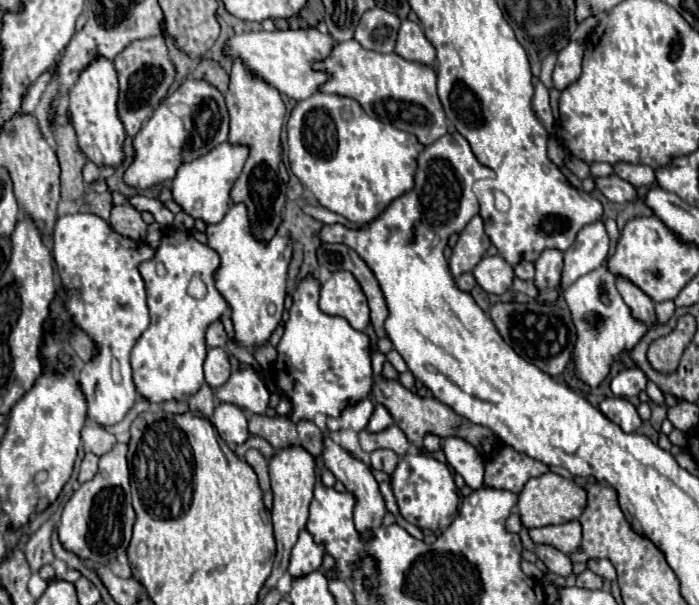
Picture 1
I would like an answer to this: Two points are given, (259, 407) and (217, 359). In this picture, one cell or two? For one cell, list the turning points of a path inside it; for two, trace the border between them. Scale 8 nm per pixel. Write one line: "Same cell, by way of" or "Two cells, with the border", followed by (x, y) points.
Two cells, with the border (213, 389), (218, 389), (220, 386), (223, 386), (230, 379), (231, 373), (233, 372)

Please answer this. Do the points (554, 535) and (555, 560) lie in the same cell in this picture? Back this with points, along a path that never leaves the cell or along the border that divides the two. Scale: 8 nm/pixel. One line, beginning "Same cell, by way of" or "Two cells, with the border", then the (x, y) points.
Two cells, with the border (536, 544), (547, 544), (553, 546), (554, 548), (557, 548), (558, 550), (560, 550), (560, 552), (569, 555)

